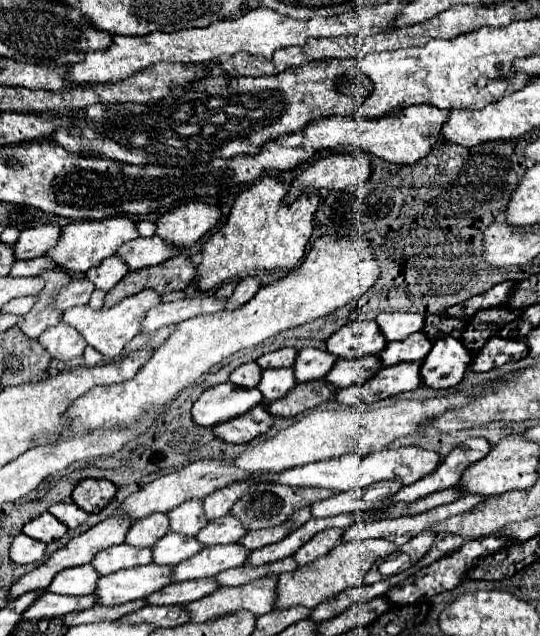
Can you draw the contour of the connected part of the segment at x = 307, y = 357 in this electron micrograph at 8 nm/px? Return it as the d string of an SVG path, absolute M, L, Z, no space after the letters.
M304 348L298 352L294 362L294 374L298 382L312 382L324 378L338 358L328 350Z

